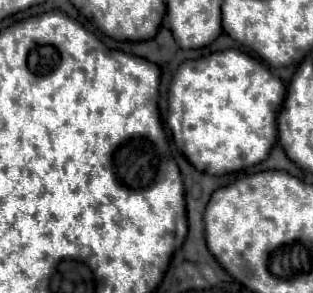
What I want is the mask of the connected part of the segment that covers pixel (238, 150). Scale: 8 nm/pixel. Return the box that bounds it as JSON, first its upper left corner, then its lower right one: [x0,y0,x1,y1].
[168,49,286,175]

